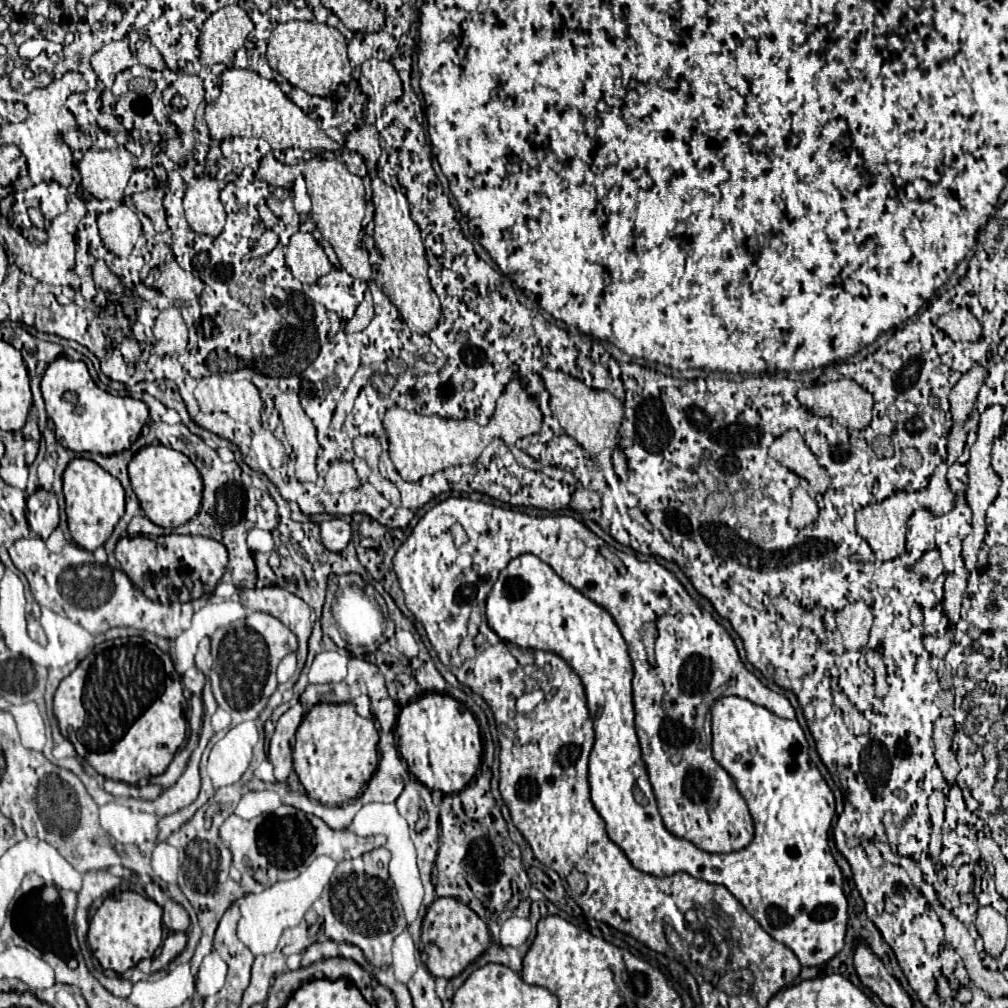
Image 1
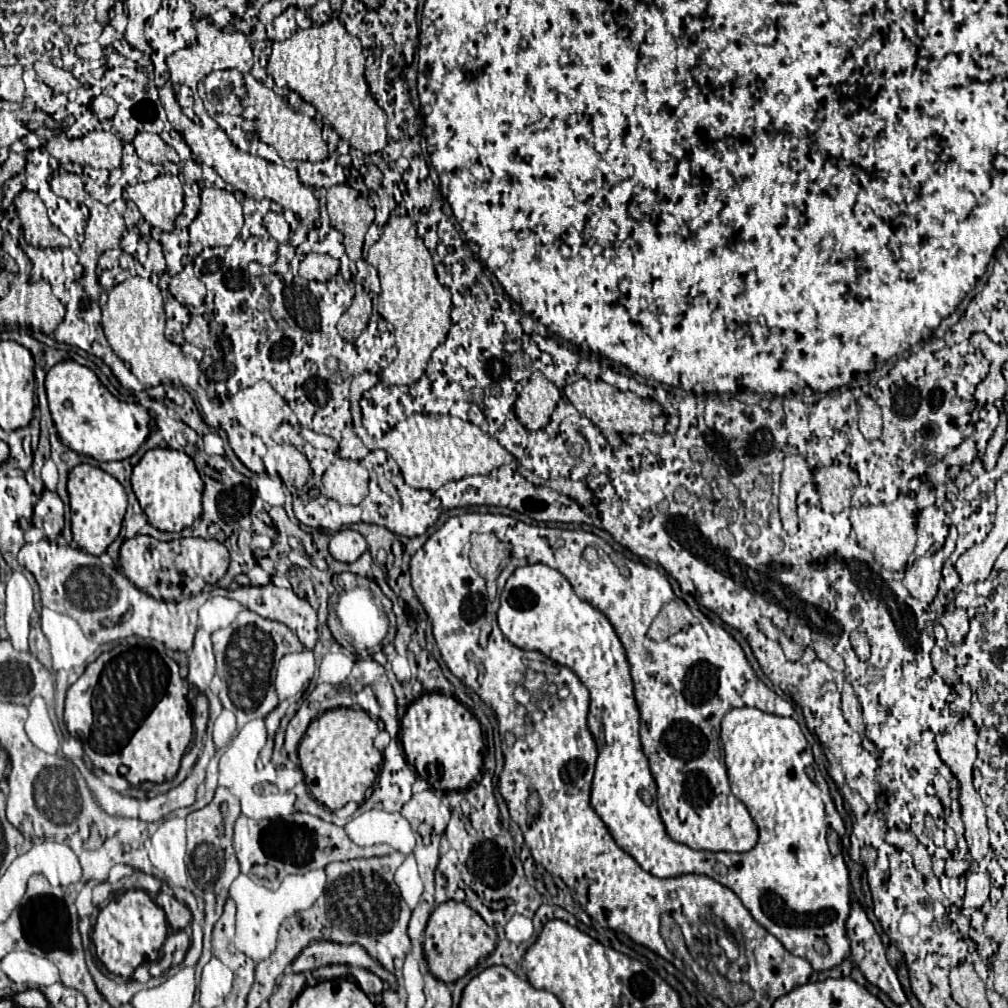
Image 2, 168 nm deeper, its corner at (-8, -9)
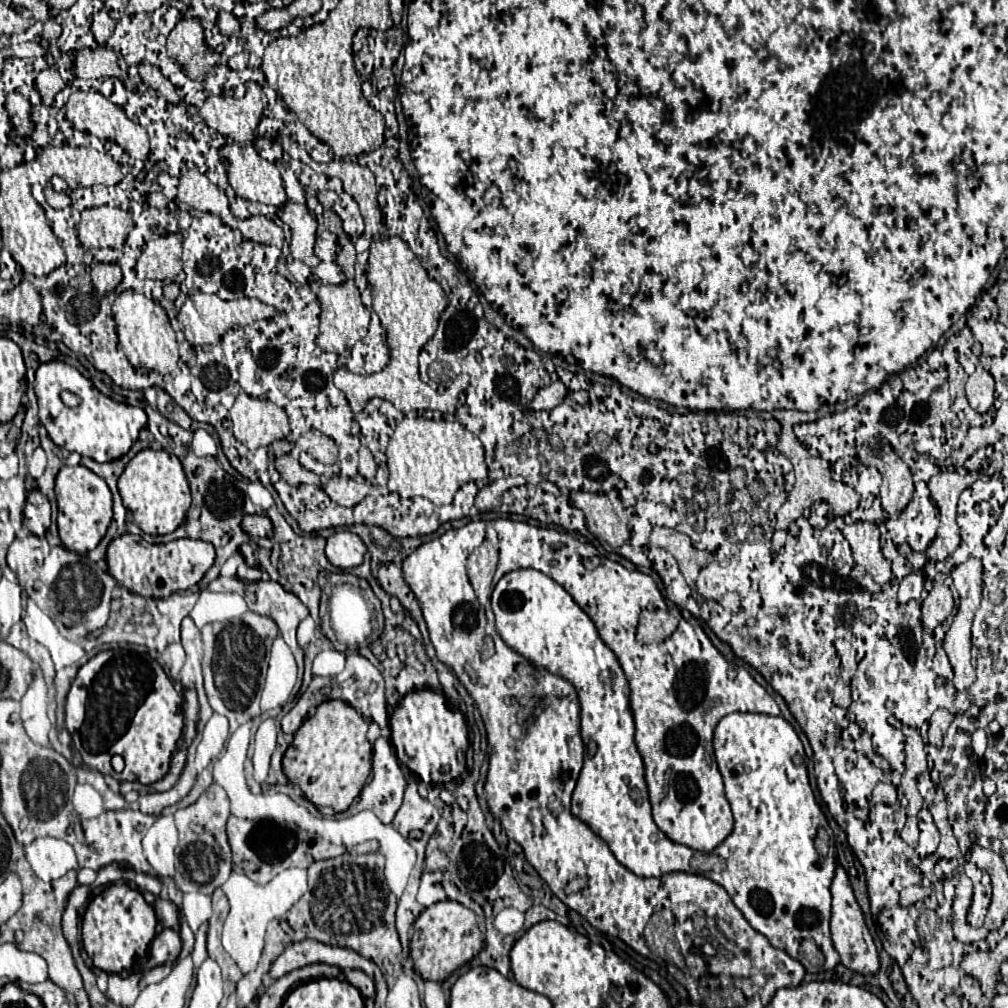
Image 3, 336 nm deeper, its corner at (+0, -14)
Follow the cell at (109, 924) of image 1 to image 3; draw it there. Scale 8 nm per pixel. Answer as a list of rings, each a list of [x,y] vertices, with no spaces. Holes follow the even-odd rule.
[[[113,884],[89,902],[81,918],[83,948],[93,960],[93,966],[109,974],[119,974],[133,968],[137,964],[137,958],[147,952],[149,942],[155,936],[155,926],[157,918],[153,906],[145,902],[141,892],[129,884]]]

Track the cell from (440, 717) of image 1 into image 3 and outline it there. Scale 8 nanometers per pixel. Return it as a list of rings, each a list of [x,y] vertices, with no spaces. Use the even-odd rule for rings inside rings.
[[[435,690],[409,692],[393,712],[389,720],[391,744],[401,764],[405,764],[427,786],[447,784],[466,770],[465,754],[469,748],[469,736],[465,718],[455,704]]]

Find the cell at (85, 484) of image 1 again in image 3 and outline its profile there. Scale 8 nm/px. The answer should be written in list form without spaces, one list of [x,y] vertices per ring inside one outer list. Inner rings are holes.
[[[81,464],[75,468],[63,466],[55,478],[55,494],[57,494],[57,508],[59,508],[57,528],[59,528],[61,544],[77,554],[85,554],[93,550],[105,536],[113,516],[111,510],[113,500],[111,500],[109,486],[103,482],[103,478],[99,478],[95,472],[91,472]]]

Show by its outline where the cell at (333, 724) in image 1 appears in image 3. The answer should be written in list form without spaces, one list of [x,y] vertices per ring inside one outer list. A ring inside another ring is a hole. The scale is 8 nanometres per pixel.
[[[325,700],[295,732],[283,756],[283,770],[317,808],[331,806],[335,812],[345,812],[359,796],[371,772],[371,744],[365,734],[367,724],[353,706],[343,700]]]

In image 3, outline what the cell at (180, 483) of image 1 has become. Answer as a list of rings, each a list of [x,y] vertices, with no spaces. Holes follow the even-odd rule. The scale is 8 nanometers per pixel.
[[[141,450],[131,462],[125,466],[119,476],[123,506],[131,512],[131,520],[147,534],[169,534],[177,526],[183,524],[185,512],[191,504],[191,492],[187,486],[187,478],[177,456],[165,450]]]

